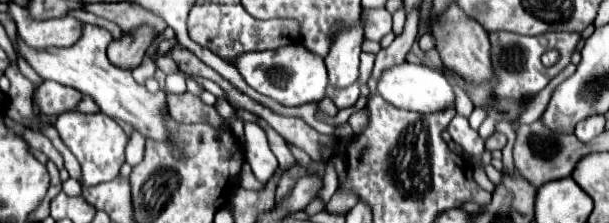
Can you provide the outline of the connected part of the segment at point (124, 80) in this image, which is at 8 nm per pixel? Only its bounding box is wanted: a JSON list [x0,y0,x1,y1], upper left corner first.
[17,24,167,140]

